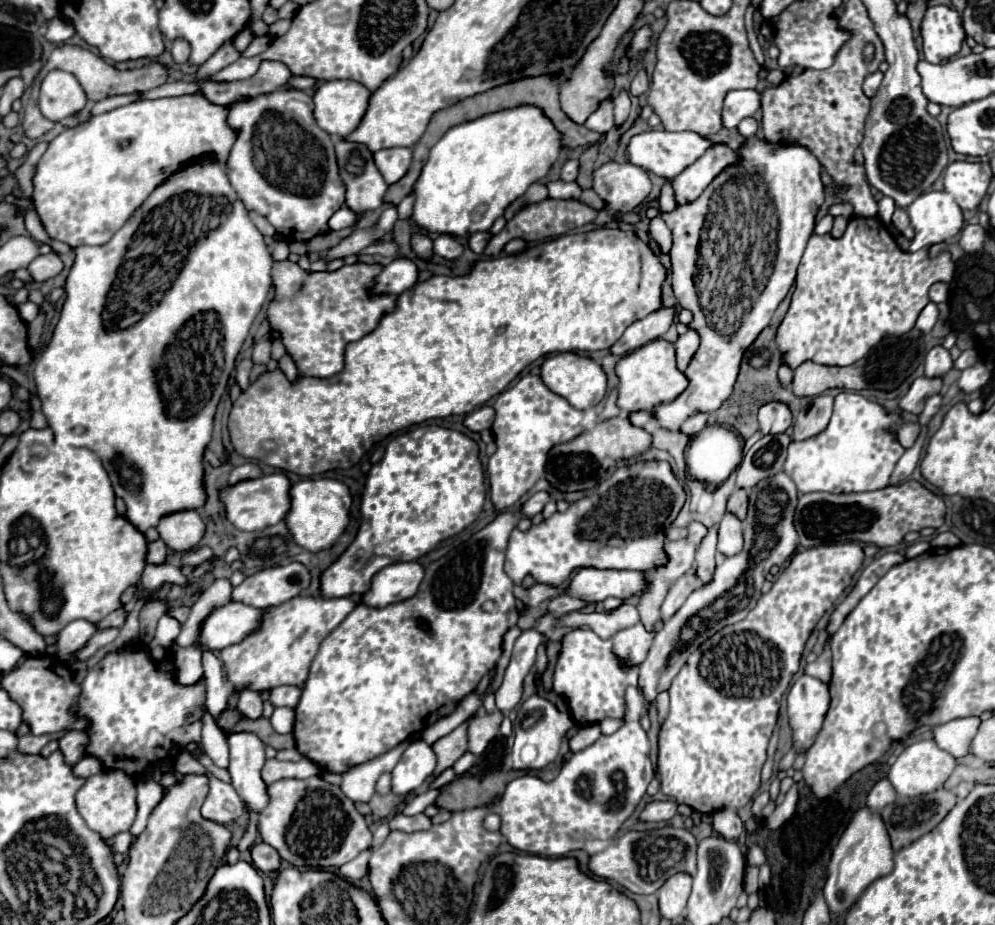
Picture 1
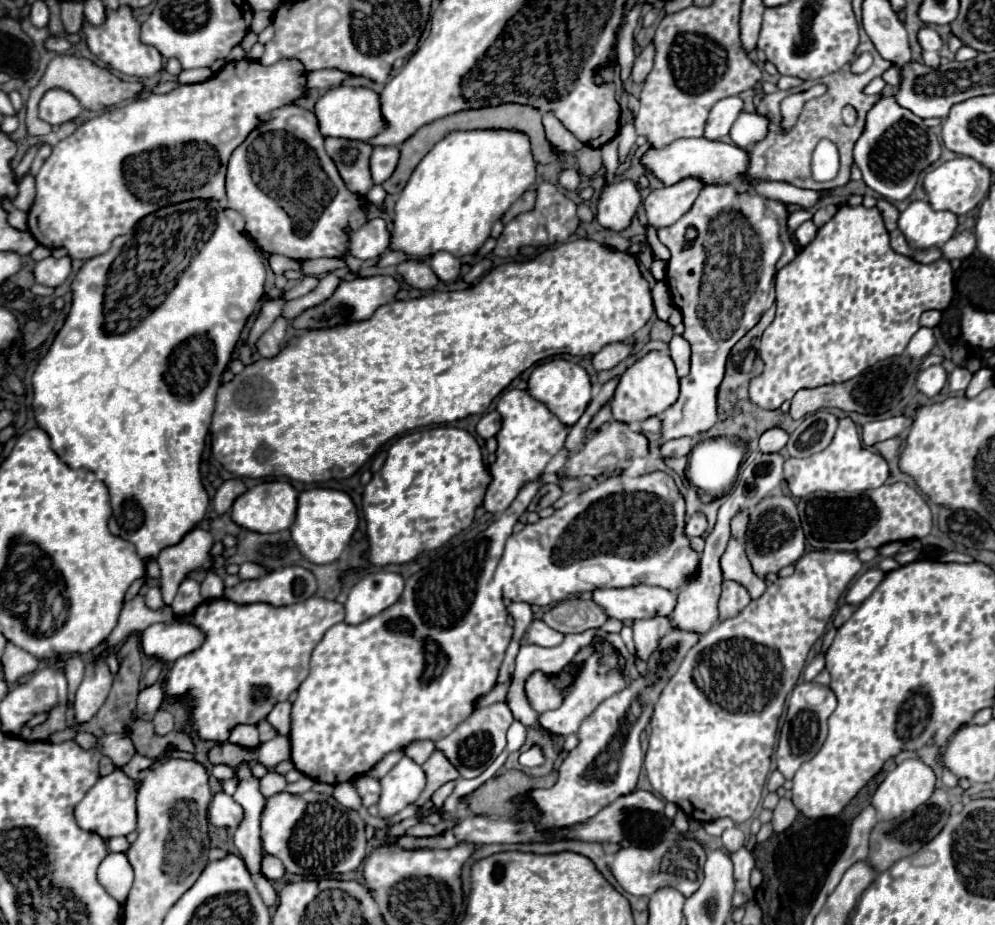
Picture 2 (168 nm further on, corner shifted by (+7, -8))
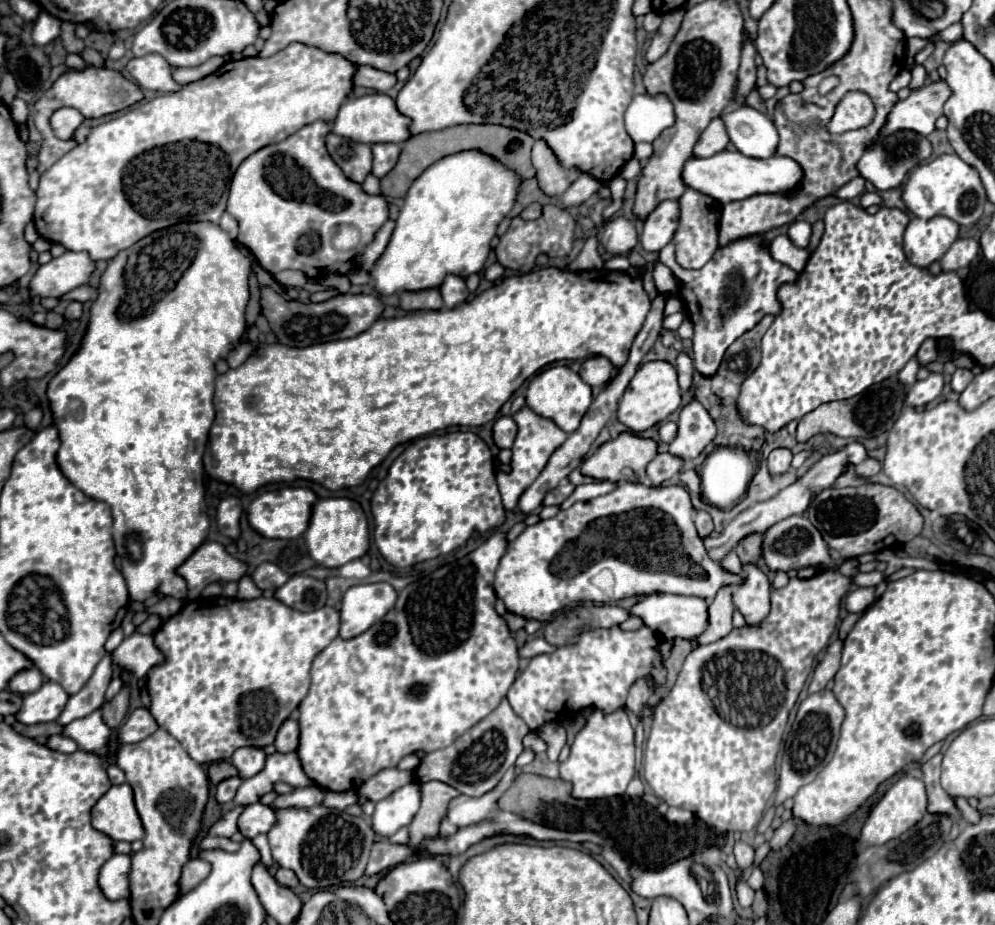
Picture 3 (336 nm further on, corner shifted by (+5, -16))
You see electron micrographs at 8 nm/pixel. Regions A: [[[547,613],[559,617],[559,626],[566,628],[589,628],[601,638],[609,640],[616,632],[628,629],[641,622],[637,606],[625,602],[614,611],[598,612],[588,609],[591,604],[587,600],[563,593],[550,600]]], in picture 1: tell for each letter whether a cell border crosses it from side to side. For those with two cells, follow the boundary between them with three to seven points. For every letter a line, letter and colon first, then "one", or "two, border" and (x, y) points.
A: two, border (588, 609), (569, 611), (558, 616)

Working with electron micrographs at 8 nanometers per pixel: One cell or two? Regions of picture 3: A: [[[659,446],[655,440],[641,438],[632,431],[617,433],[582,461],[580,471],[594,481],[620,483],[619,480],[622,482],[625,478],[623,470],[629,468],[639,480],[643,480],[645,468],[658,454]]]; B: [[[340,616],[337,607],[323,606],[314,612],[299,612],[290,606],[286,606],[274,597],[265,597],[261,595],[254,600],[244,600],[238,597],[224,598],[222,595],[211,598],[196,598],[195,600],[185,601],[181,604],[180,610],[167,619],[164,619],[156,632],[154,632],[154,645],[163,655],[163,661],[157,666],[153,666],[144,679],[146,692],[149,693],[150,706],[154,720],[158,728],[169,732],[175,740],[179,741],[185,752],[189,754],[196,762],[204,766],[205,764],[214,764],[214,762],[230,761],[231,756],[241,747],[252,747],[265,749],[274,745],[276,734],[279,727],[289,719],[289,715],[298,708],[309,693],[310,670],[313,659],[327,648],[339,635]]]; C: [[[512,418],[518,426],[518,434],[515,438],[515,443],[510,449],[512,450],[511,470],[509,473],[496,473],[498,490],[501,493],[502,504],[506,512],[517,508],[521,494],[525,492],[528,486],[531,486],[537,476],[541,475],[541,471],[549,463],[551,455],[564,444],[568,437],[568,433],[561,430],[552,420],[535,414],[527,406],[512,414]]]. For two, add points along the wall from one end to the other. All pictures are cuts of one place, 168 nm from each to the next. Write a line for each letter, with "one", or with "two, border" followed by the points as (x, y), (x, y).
A: one
B: one
C: one

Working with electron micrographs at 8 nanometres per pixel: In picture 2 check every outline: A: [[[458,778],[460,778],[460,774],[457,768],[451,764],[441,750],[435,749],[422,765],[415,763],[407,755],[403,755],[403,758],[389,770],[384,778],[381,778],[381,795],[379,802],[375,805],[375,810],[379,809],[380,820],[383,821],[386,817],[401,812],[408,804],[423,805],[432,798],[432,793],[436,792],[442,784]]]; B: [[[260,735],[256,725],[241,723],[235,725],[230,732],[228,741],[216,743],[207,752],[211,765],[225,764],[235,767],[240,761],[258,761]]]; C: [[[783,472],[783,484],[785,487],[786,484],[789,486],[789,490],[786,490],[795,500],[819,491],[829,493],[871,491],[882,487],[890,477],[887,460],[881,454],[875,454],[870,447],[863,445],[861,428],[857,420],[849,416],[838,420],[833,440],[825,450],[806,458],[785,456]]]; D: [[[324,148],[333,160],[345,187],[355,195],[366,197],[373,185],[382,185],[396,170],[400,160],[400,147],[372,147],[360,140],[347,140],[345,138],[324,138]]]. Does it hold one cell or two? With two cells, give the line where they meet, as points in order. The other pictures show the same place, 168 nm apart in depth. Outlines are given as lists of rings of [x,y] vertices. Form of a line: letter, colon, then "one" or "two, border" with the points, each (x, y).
A: two, border (421, 765), (420, 767), (425, 775), (425, 784), (422, 794), (415, 803)
B: two, border (228, 741), (247, 747), (259, 747)
C: one
D: two, border (373, 147), (369, 156), (369, 170), (374, 184)

